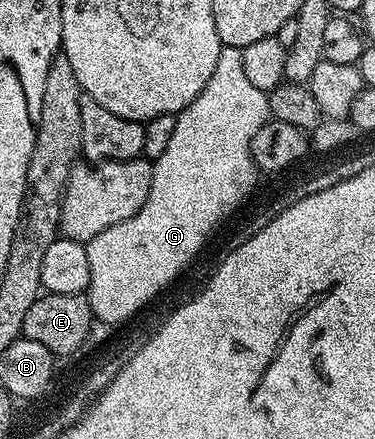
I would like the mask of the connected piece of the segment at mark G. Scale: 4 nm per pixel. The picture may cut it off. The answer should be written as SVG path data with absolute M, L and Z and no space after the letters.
M223 46L220 60L216 60L216 69L208 84L204 84L200 96L176 115L168 148L153 159L151 191L144 206L131 219L112 224L85 243L90 269L90 310L99 323L121 327L139 311L145 311L151 305L149 302L169 282L176 281L178 273L201 252L210 233L253 192L260 171L250 152L252 140L272 117L268 94L244 76L242 49L240 46Z

